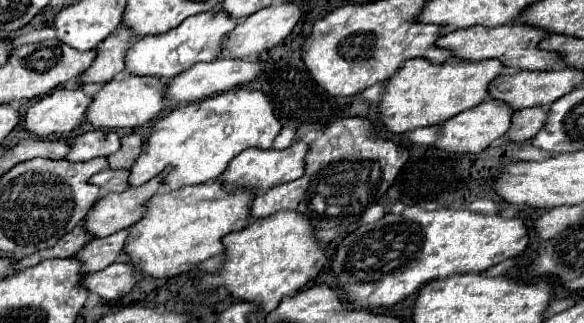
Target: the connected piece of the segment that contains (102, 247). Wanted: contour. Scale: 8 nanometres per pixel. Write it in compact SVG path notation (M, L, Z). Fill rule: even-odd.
M123 229L105 239L93 239L89 245L85 245L81 253L77 255L83 261L83 271L93 273L93 271L105 269L109 263L125 261L127 259L127 253L125 253L127 237L129 237L129 229Z

